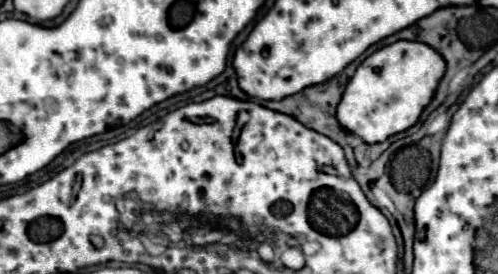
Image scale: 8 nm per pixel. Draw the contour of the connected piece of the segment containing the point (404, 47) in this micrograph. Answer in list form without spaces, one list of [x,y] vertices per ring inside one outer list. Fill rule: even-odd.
[[[397,41],[393,45],[387,45],[379,51],[375,51],[373,55],[369,55],[355,71],[355,75],[351,77],[343,99],[337,107],[337,121],[339,125],[357,135],[359,139],[363,139],[365,143],[383,143],[387,137],[407,131],[411,125],[417,123],[421,111],[425,109],[425,105],[431,101],[441,77],[445,73],[445,61],[443,57],[431,49],[425,43],[417,43],[417,41]]]

